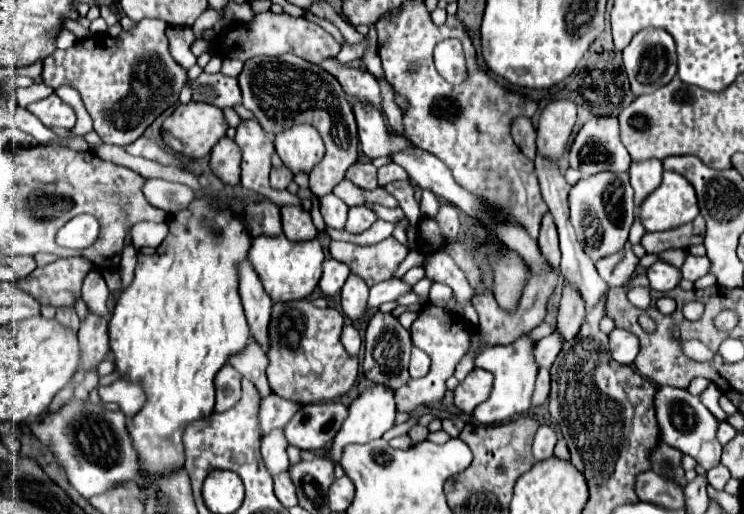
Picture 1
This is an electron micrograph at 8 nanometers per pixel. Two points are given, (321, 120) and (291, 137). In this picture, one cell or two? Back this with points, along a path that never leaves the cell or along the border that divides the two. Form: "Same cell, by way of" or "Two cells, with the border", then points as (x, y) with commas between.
Two cells, with the border (274, 136), (282, 132), (282, 130), (289, 128), (289, 125), (292, 123), (308, 123), (314, 126), (320, 133), (325, 150)

